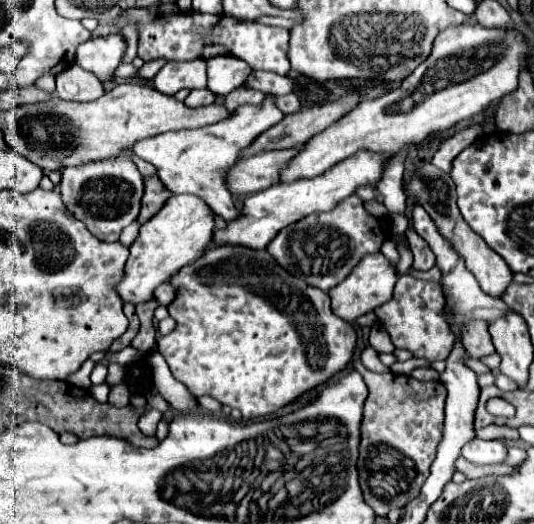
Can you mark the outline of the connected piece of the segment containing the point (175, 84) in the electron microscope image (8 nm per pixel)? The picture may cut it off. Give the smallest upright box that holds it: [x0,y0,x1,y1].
[152,59,206,95]

